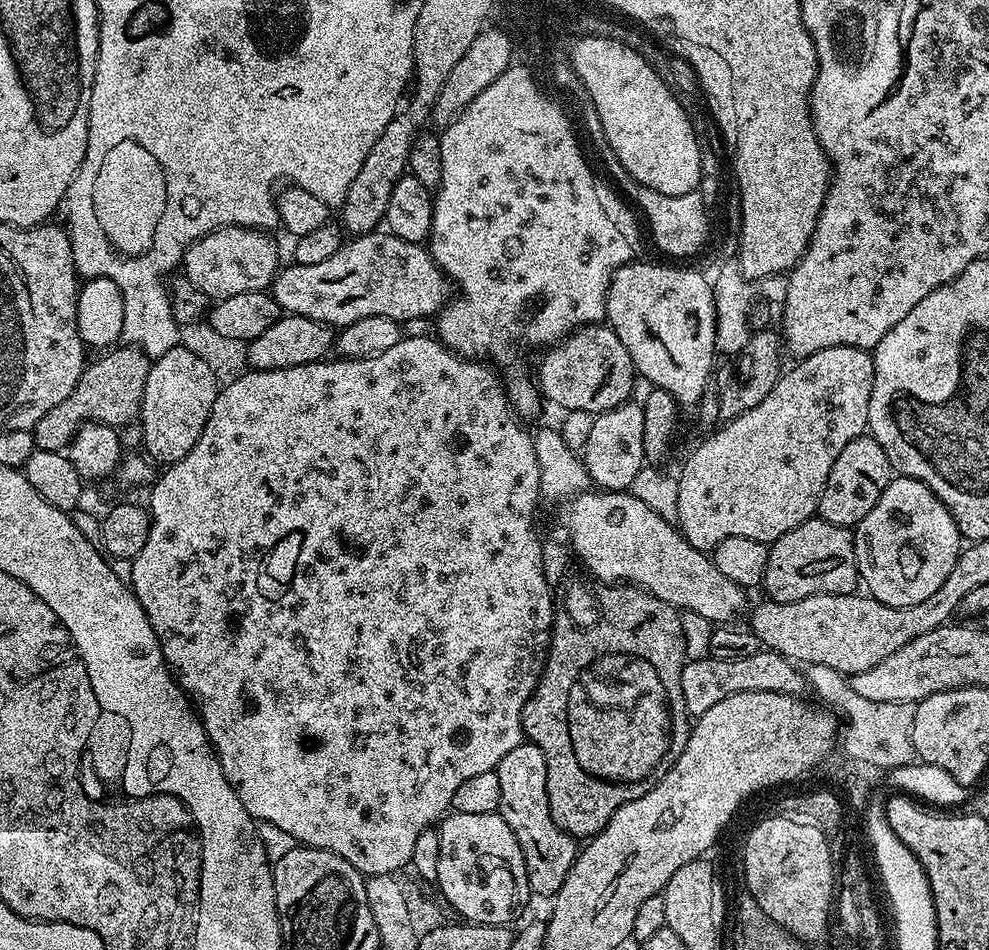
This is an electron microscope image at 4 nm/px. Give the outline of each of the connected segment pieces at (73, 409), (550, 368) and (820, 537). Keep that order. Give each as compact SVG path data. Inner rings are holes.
M118 346L105 351L101 356L104 356L101 360L96 360L93 364L91 361L85 367L74 390L65 400L38 418L35 428L31 429L37 449L64 452L74 434L84 424L108 424L111 428L120 430L139 417L142 394L146 390L149 357L131 346Z
M603 323L581 326L559 344L551 345L540 360L538 391L545 401L553 400L560 410L599 414L614 410L633 399L638 375L618 334Z
M813 518L794 526L782 538L773 542L768 550L763 591L767 599L798 602L807 596L846 596L858 588L856 551L852 545L852 528L834 526L830 522Z

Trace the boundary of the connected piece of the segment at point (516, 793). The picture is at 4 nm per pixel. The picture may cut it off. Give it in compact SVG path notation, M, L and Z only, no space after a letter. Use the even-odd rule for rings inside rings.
M521 742L498 762L495 768L498 774L498 787L502 790L500 799L500 816L514 830L518 846L522 846L522 858L528 871L528 886L533 893L540 896L555 897L562 890L562 882L572 869L578 855L578 840L559 828L552 818L552 805L546 794L546 758L538 746Z

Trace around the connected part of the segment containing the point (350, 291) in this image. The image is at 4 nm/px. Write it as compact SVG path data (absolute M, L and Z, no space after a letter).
M387 230L351 237L347 242L341 243L340 249L330 254L330 258L317 262L315 266L302 266L295 262L289 264L289 268L284 266L277 271L276 278L270 285L270 294L276 300L277 309L302 318L314 318L318 322L329 324L333 330L342 330L358 322L358 318L371 316L390 318L397 322L416 320L419 316L430 318L440 310L446 300L446 277L432 261L425 245L406 242Z

